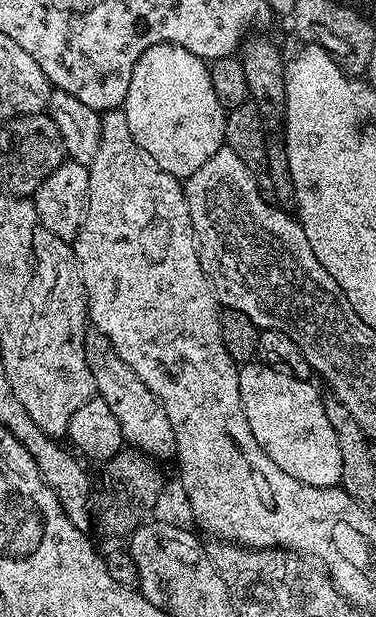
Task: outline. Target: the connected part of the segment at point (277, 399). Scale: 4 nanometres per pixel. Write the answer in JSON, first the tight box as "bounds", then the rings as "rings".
{"bounds":[238,361,343,487],"rings":[[[250,361],[238,370],[239,397],[243,401],[243,413],[247,413],[247,425],[251,425],[251,433],[255,433],[255,441],[283,469],[283,473],[291,473],[295,481],[303,485],[316,487],[335,487],[341,482],[343,473],[343,457],[339,454],[339,440],[335,437],[335,429],[331,429],[331,421],[327,421],[325,399],[309,379],[300,379],[278,367],[269,367],[260,361]]]}

